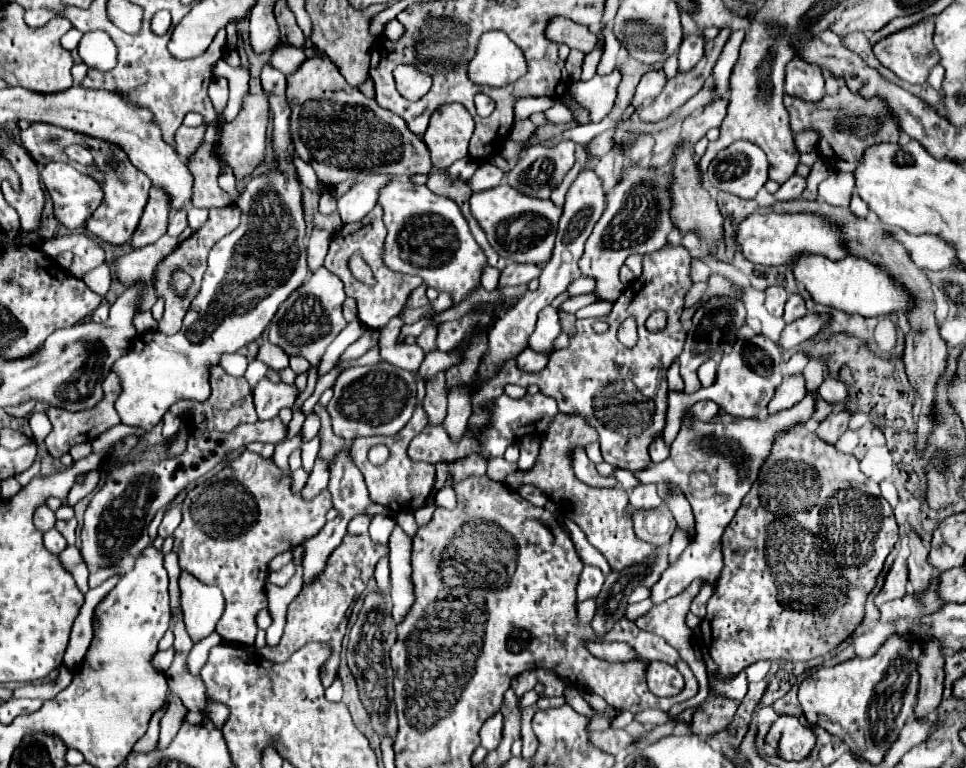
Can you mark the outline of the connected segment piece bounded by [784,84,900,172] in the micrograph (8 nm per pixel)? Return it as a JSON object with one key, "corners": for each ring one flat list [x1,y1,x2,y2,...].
{"corners":[[846,84,840,86,840,92,832,96,824,96,818,104,808,104,792,96,784,96,786,110,790,114,790,126,792,132,800,132,804,128,812,128,820,134,820,156,822,160,828,160,834,170,840,172,854,172,854,166,862,162,862,154,878,144,878,142,896,142,898,140,898,126,894,124,894,118,884,108,880,98,862,100,860,96,852,94]]}

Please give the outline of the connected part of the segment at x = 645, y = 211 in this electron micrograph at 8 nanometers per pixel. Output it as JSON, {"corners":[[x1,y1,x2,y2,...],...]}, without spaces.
{"corners":[[628,164,624,168,624,174,620,182,606,192,608,206,602,214,602,218,596,222,590,238,586,240,586,250,580,258,580,270,582,276,592,276,596,280,596,294,604,300,616,300,622,292,622,284,618,280,618,270,624,264,626,256,630,254,650,254,654,250,660,250,668,244,668,236,672,230,676,230,672,218,670,218,670,194,666,194,666,186,670,186,670,168,648,168,648,166,634,166]]}

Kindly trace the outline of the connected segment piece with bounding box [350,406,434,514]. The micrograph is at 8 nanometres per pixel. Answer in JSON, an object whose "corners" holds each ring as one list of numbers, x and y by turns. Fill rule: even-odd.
{"corners":[[418,406,418,410,414,410,410,422,398,434,394,434,394,436,354,438,354,442,352,442,352,448,350,448,352,460,354,460,354,464,358,466,358,470,366,478,366,486,368,486,370,498,376,504,382,504,382,506,390,508,394,514,414,512,414,510,422,508,424,502,426,502,426,498,428,498,428,492,432,492,432,488,434,488,434,466,428,464,428,462,414,462,406,454,406,448,408,448,410,440,416,434,420,434,420,430,426,426,426,422,428,422,428,414,426,414,426,410,422,406],[376,444,384,444,390,450,390,456,388,456,388,460,382,466,374,466,368,460,368,452]]}

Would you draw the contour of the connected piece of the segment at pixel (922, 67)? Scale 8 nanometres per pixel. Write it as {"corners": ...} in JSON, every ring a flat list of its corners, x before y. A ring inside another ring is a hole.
{"corners":[[924,22,910,26,906,30,900,30,888,38,876,42,874,44,874,56,878,58,878,62,882,66,892,70,900,80,910,82,910,84,924,84,928,80,930,70,936,64,940,64,938,62,938,50,934,50,934,44,932,44,932,32,934,32,934,26,924,24]]}

